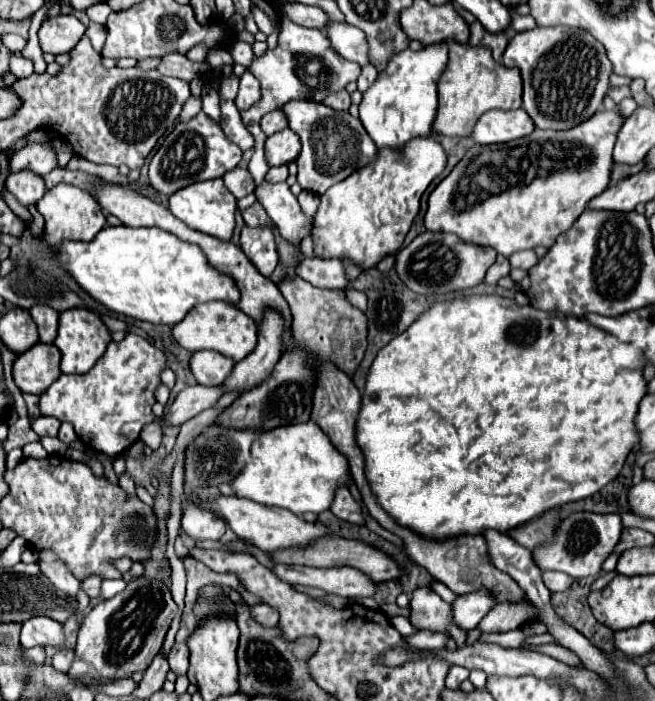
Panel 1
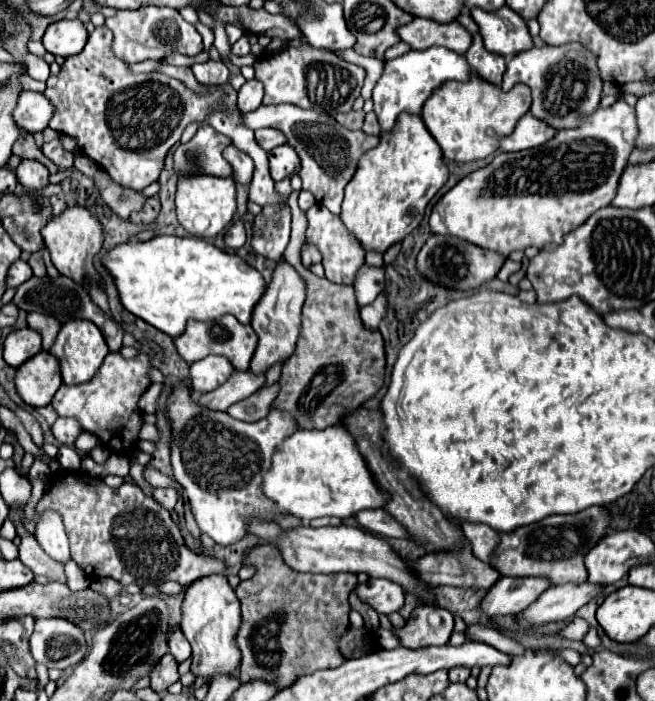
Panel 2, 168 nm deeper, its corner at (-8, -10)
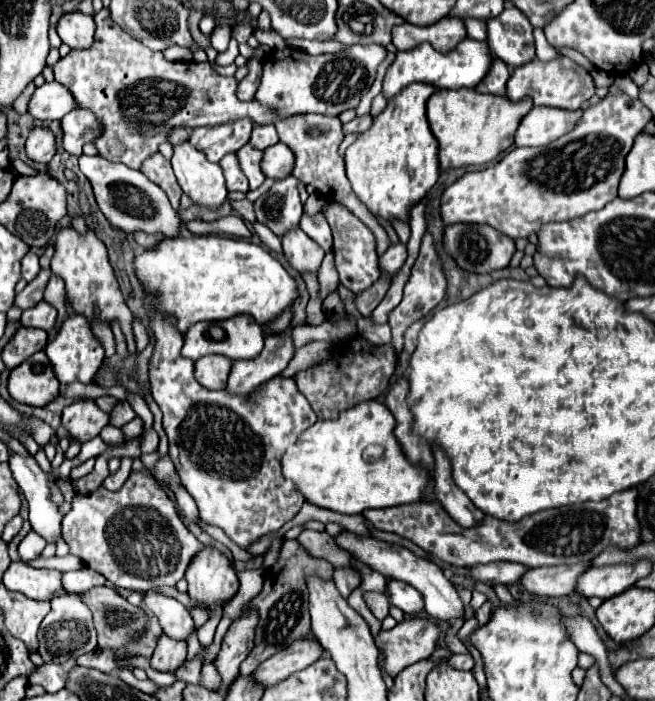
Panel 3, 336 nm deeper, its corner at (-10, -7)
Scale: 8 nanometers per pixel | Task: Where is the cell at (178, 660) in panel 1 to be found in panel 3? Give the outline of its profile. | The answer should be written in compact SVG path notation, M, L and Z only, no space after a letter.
M146 592L144 602L158 616L160 626L166 636L174 640L184 640L184 642L190 638L196 626L190 612L178 600L156 594L156 592Z

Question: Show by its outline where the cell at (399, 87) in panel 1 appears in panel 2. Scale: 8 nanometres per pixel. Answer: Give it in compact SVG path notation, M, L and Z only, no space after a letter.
M430 47L426 51L408 51L402 57L386 61L384 73L378 79L374 87L374 95L372 95L374 113L378 115L382 131L392 129L402 111L420 115L428 95L432 95L432 91L440 87L444 81L468 81L470 75L472 71L464 55L458 55L446 47Z

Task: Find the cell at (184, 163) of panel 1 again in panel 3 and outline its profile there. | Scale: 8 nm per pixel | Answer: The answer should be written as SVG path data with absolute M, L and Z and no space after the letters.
M236 120L234 124L218 124L218 126L202 126L192 130L192 146L206 154L210 162L220 162L222 156L230 152L238 152L252 134L254 124L250 120Z

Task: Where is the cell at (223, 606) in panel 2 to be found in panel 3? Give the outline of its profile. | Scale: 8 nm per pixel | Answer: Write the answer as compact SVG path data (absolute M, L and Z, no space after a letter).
M206 546L194 556L194 564L186 570L186 582L190 600L206 610L216 604L224 606L238 592L238 578L230 560L214 546Z

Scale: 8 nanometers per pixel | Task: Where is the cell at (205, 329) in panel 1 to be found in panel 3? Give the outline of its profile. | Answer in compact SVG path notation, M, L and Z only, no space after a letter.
M238 314L220 322L198 322L190 326L190 330L184 334L184 346L182 346L182 356L190 360L198 360L208 354L222 354L228 356L230 360L250 360L260 354L264 346L264 334L262 326L254 322L254 318Z

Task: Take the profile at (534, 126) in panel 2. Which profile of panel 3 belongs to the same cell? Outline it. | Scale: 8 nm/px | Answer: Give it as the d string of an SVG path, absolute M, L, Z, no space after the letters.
M532 108L516 130L516 146L546 146L564 136L582 116L578 112L562 112L554 108Z

